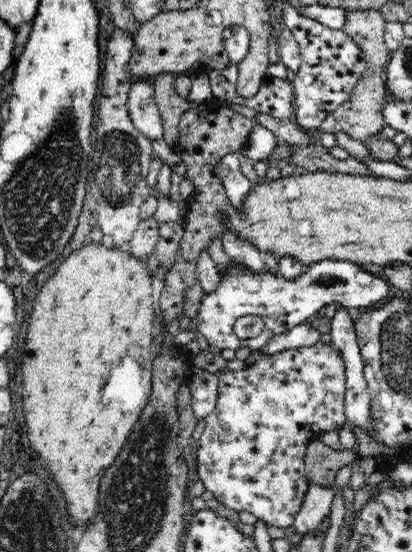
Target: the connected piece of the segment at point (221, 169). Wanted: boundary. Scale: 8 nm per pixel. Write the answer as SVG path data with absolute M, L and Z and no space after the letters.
M234 152L221 158L214 174L222 182L225 193L231 201L231 205L242 211L242 204L246 194L252 187L252 182L241 173L241 160L239 154Z

